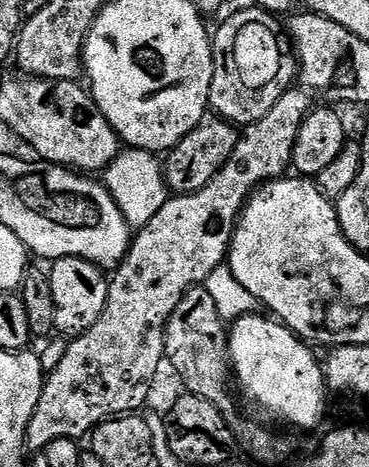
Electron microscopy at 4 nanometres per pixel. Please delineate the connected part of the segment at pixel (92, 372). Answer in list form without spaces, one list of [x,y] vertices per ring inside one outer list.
[[[302,88],[287,90],[284,96],[280,96],[280,100],[276,100],[276,104],[272,104],[268,116],[264,116],[253,126],[245,127],[224,168],[220,168],[220,172],[212,176],[212,180],[208,180],[204,188],[191,194],[167,197],[164,208],[160,208],[160,212],[156,212],[156,216],[152,216],[152,220],[148,220],[148,224],[133,235],[126,257],[117,263],[115,270],[118,271],[115,272],[114,278],[112,274],[109,279],[108,304],[100,320],[96,320],[90,330],[77,335],[67,345],[64,360],[60,360],[60,364],[56,364],[56,368],[49,371],[48,377],[42,383],[40,404],[28,424],[26,433],[26,445],[31,451],[45,451],[46,446],[52,444],[52,440],[81,439],[80,436],[85,430],[86,433],[93,432],[101,422],[143,409],[141,406],[150,398],[150,385],[153,384],[158,369],[164,366],[166,325],[172,312],[176,312],[176,306],[192,287],[205,284],[208,276],[212,276],[212,272],[216,272],[216,268],[220,268],[227,261],[238,220],[255,191],[263,184],[283,177],[291,169],[296,138],[300,136],[302,122],[312,109],[309,97],[311,98],[311,95]]]

